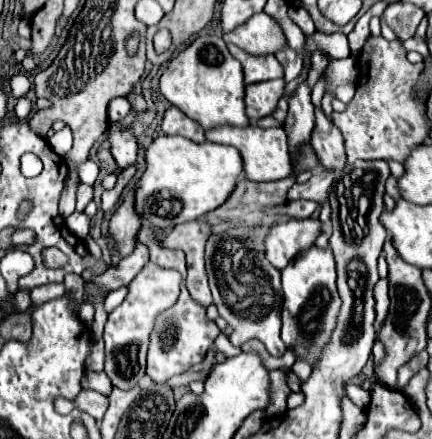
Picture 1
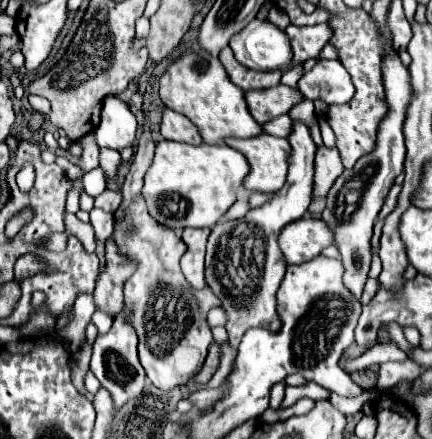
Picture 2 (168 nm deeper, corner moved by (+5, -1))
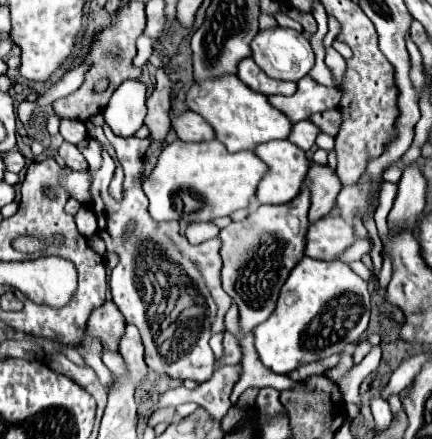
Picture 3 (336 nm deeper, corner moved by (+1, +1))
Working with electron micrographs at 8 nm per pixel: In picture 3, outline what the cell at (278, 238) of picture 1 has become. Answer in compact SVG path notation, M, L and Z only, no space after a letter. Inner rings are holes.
M325 216L307 230L305 256L315 260L333 260L353 244L353 226L341 216Z

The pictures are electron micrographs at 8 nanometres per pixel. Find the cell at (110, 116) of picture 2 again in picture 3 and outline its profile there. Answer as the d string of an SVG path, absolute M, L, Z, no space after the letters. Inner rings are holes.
M127 80L111 96L107 108L103 110L103 116L117 136L129 138L143 126L143 118L147 114L145 90L147 86L143 82Z

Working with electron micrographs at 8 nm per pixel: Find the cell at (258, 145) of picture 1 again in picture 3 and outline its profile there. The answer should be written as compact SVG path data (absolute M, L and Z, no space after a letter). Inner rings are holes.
M271 140L255 148L257 156L269 166L269 172L257 186L261 204L283 204L295 198L309 170L309 160L299 146L289 140Z

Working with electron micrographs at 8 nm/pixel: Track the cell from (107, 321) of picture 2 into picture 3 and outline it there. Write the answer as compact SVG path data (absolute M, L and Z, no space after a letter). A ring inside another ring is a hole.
M104 349L101 359L105 366L112 372L112 374L116 376L121 376L127 371L124 360L118 353Z

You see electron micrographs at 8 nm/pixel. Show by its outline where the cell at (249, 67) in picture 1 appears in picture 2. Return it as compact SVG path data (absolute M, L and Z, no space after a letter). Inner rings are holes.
M223 48L223 52L219 54L221 64L227 70L227 76L231 78L233 84L237 84L239 88L243 88L245 92L249 90L265 90L265 88L273 88L281 82L281 72L255 72L249 68L243 68L235 58L231 48Z

